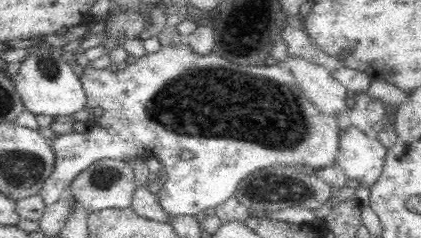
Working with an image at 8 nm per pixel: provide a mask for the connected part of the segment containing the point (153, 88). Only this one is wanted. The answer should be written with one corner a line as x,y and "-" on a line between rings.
181,44
177,48
167,48
163,46
159,52
155,54
146,54
143,57
137,58
135,63
127,65
124,70
115,70
114,68
94,69
86,67
80,77
80,83
86,94
86,105
84,108
91,106
100,106
103,110
102,116
91,116
87,120
88,129
85,133
73,131
68,134
57,135
52,141
52,149
55,155
55,164
51,176
45,181
43,188
40,190
40,195
46,206
55,204
60,197
66,195
73,179
78,174
85,170
85,167
91,166
94,162
101,159
113,159
127,161
133,156
157,158
159,164
163,166
160,175
162,183
161,190
156,194
159,206
162,206
163,212
173,216
195,216
199,212
205,212
207,208
215,208
219,204
223,204
225,200
229,200
235,194
237,186
243,178
249,176
255,170
263,170
269,166
279,165
282,167
303,166
303,168
311,168
311,170
319,170
325,166
333,166
336,164
336,154
338,153
338,142
340,129
337,124
335,115
321,113
317,110
317,106
311,104
307,99
303,89
299,87
295,77
291,74
289,68
283,64
267,65
267,66
241,66
241,64
233,64
225,58
215,56
213,52
209,55
195,55
195,51
191,51
191,46

